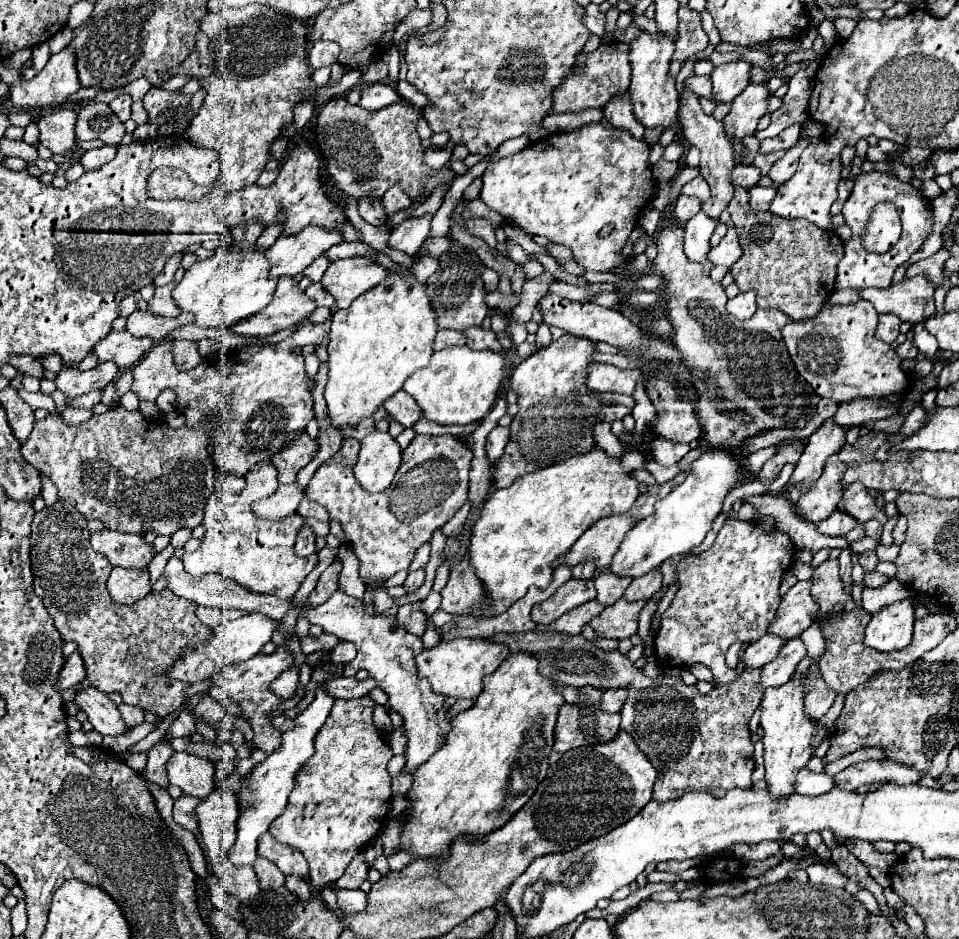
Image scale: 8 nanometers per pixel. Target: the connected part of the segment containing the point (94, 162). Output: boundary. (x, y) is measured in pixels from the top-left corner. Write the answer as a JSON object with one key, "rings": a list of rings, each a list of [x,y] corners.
{"rings":[[[105,145],[101,149],[91,149],[81,157],[81,165],[85,169],[97,169],[97,167],[105,165],[107,161],[111,161],[115,155],[117,155],[117,147],[113,147],[113,145]]]}

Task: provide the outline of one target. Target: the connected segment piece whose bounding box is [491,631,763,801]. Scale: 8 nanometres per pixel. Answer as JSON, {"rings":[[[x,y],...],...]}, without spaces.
{"rings":[[[529,631],[521,635],[507,635],[499,633],[491,637],[491,641],[505,643],[511,651],[529,651],[539,659],[541,675],[553,675],[559,683],[573,685],[573,687],[625,687],[629,691],[623,709],[621,709],[621,729],[627,731],[637,747],[647,755],[651,765],[659,771],[659,777],[653,785],[653,799],[655,801],[669,801],[679,799],[687,791],[707,791],[711,795],[725,795],[733,787],[751,787],[751,773],[755,767],[753,761],[753,741],[749,733],[749,719],[753,711],[759,707],[763,699],[763,689],[759,687],[761,669],[745,667],[741,677],[733,681],[729,687],[713,687],[707,695],[701,695],[695,685],[685,685],[679,677],[661,675],[661,677],[647,677],[643,669],[637,669],[627,655],[619,649],[603,651],[595,643],[587,641],[583,635],[569,635],[559,631]]]}

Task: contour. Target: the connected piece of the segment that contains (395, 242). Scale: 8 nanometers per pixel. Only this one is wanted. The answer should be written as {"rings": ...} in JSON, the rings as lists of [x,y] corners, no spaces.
{"rings":[[[431,213],[421,215],[421,217],[409,217],[407,221],[403,221],[399,227],[395,227],[391,231],[389,247],[399,249],[399,251],[407,253],[409,257],[413,257],[419,251],[425,237],[429,235],[431,219],[433,219]]]}

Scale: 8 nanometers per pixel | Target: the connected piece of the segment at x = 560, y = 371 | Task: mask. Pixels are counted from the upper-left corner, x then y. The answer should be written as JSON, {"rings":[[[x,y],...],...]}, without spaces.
{"rings":[[[567,333],[551,341],[551,345],[537,349],[513,369],[509,385],[519,395],[519,411],[509,425],[511,435],[505,453],[495,463],[493,475],[497,487],[509,487],[525,473],[551,467],[595,447],[593,427],[601,423],[599,411],[607,407],[585,383],[595,353],[595,341]]]}

